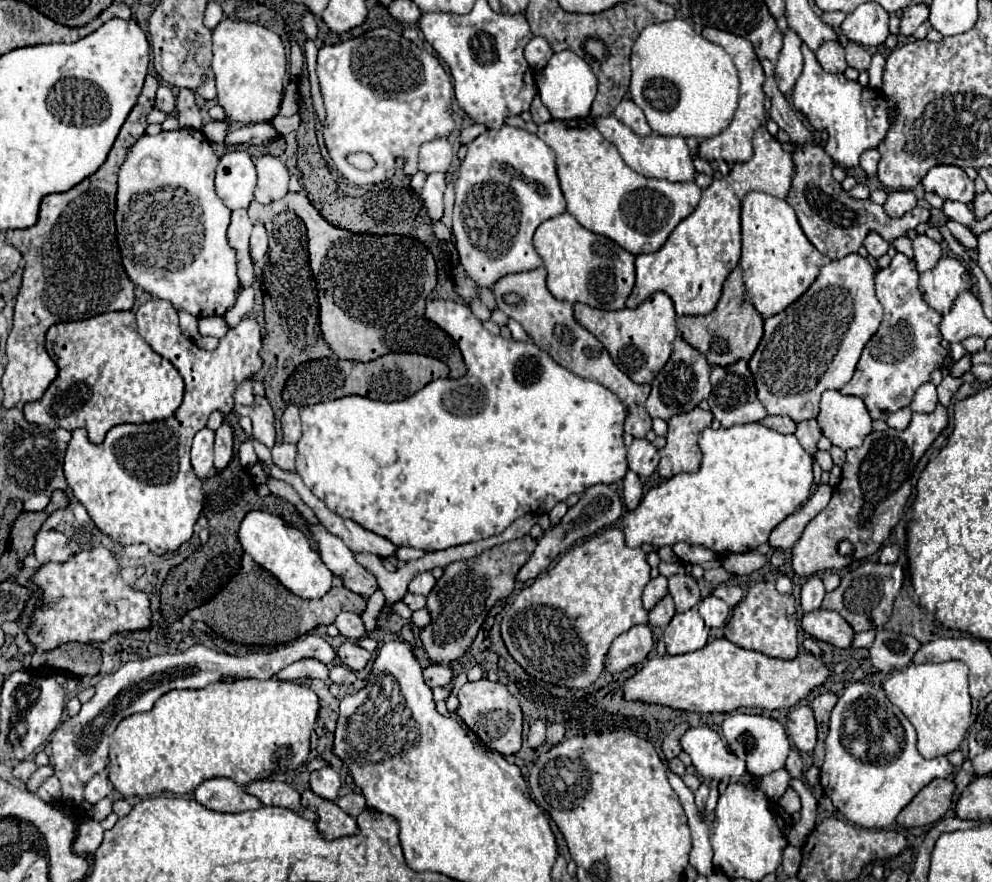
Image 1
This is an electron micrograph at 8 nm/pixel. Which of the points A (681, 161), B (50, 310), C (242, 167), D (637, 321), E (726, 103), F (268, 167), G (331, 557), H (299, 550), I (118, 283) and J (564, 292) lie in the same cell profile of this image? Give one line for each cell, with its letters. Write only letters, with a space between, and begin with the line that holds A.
A
B I
C
D
E
F
G
H
J

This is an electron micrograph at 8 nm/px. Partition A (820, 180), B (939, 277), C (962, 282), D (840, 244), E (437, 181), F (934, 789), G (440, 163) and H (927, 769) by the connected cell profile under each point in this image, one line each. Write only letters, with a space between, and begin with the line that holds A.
A D
B C
E
F
G
H

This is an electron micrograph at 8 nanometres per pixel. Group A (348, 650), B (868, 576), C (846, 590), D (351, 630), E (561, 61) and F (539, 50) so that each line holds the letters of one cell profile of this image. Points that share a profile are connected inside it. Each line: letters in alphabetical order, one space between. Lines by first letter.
A
B C
D
E
F

